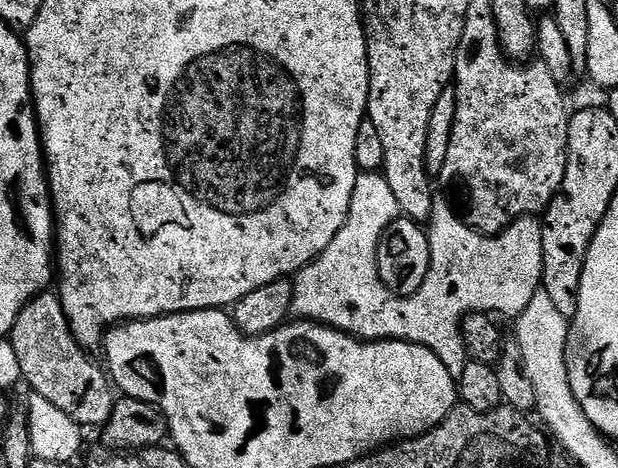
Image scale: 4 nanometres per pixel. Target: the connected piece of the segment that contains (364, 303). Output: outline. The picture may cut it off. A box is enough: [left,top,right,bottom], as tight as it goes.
[292,173,543,380]

